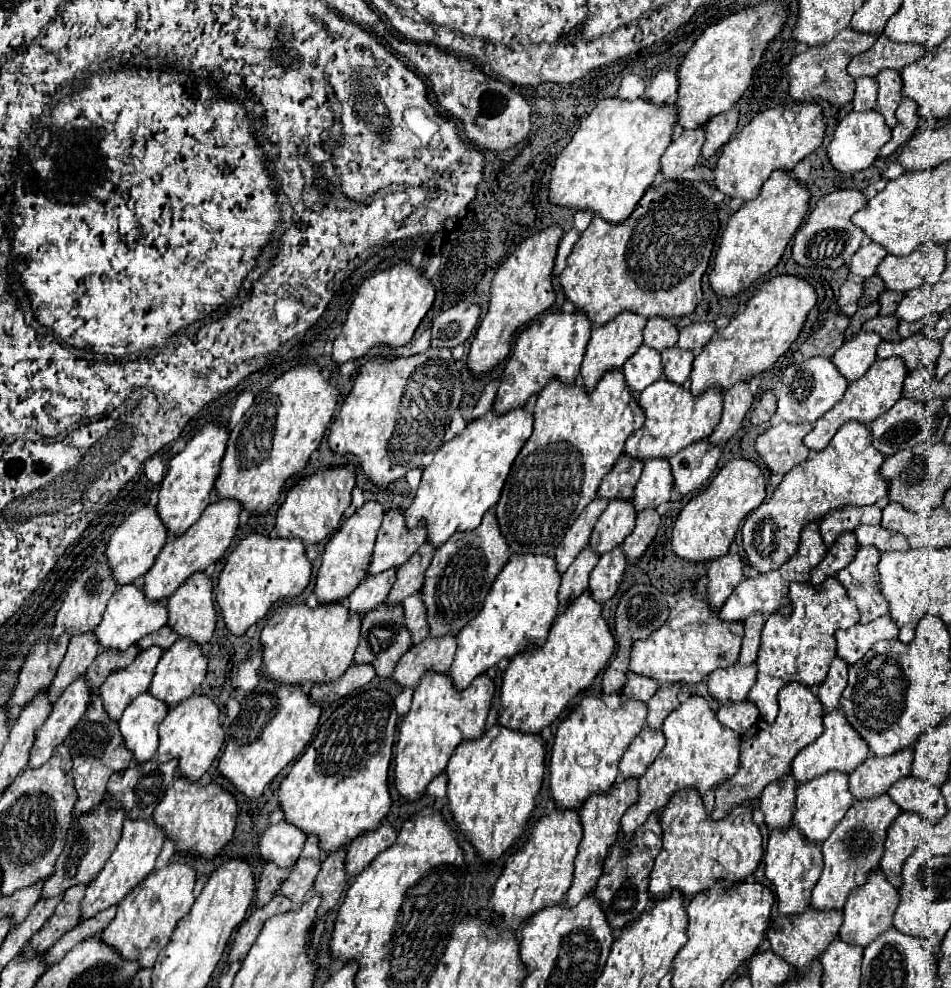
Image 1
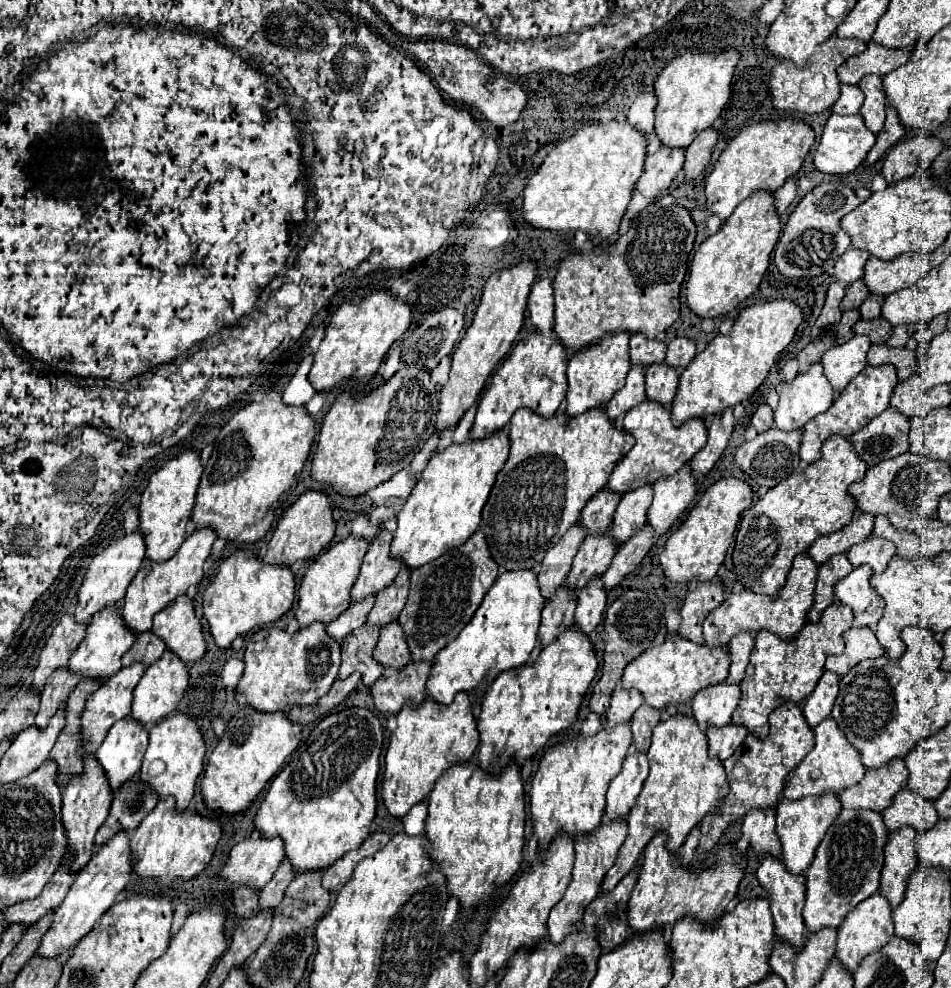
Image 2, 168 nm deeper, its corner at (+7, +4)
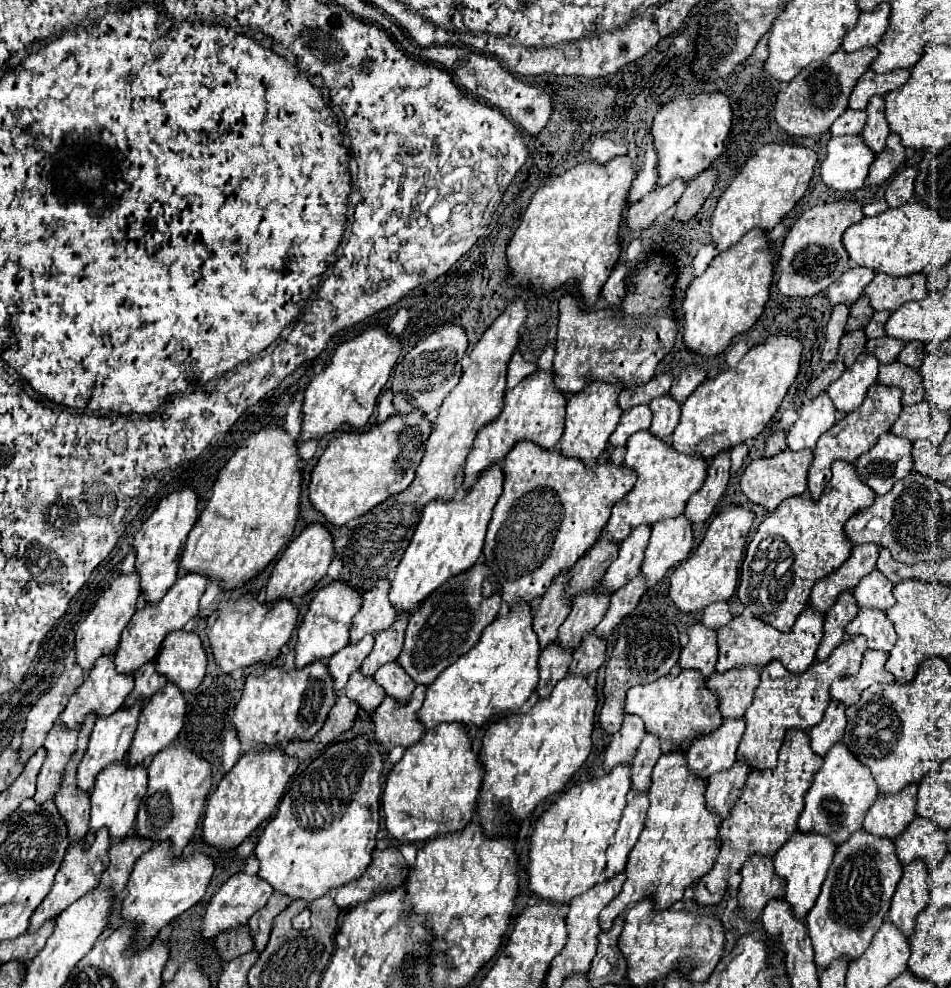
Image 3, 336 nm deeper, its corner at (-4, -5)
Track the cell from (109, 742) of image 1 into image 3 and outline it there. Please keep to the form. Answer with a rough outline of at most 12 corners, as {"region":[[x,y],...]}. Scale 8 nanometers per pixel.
{"region":[[107,828],[71,844],[29,932],[99,886],[109,864]]}

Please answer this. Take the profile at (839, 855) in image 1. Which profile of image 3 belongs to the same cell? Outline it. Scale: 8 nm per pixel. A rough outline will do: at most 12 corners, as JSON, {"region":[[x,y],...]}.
{"region":[[893,840],[839,844],[805,918],[815,964],[865,952],[903,866]]}

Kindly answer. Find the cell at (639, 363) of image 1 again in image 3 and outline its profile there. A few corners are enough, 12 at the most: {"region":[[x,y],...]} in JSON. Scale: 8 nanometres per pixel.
{"region":[[639,404],[623,412],[609,444],[621,446],[651,424],[651,410]]}

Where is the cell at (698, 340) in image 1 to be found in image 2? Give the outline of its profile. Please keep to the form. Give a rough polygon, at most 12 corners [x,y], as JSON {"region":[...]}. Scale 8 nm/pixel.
{"region":[[678,337],[668,343],[666,363],[684,371],[696,355],[694,341]]}

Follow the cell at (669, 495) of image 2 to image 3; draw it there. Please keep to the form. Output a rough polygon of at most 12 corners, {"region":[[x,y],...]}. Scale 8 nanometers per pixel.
{"region":[[687,516],[653,526],[641,572],[653,588],[693,548]]}

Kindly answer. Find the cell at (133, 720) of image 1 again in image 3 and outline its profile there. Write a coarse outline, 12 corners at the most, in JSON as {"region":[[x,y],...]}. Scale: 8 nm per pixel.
{"region":[[127,758],[91,792],[91,824],[125,838],[147,792],[147,768]]}

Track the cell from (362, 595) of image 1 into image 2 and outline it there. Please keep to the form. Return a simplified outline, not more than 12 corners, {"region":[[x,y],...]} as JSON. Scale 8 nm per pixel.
{"region":[[374,597],[352,603],[326,627],[336,643],[366,623]]}

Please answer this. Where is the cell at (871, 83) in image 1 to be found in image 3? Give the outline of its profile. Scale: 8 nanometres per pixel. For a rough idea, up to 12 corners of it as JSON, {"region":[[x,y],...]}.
{"region":[[847,108],[831,126],[833,136],[861,134],[865,110]]}

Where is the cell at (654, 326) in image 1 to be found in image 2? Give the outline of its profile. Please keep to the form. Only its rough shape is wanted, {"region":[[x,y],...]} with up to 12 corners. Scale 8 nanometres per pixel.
{"region":[[630,337],[630,363],[664,363],[666,343]]}

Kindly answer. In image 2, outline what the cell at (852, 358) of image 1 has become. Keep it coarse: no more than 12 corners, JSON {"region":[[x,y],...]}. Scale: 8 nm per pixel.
{"region":[[856,335],[824,353],[836,393],[868,365],[870,339]]}

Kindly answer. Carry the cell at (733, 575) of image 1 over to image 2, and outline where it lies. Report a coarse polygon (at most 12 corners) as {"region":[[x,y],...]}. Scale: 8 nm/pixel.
{"region":[[720,581],[698,583],[680,609],[678,635],[704,643],[702,623],[724,601]]}

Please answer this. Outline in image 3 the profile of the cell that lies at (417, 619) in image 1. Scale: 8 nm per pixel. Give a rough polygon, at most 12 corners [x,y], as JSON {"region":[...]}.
{"region":[[397,660],[383,664],[373,678],[387,696],[407,702],[415,682]]}

